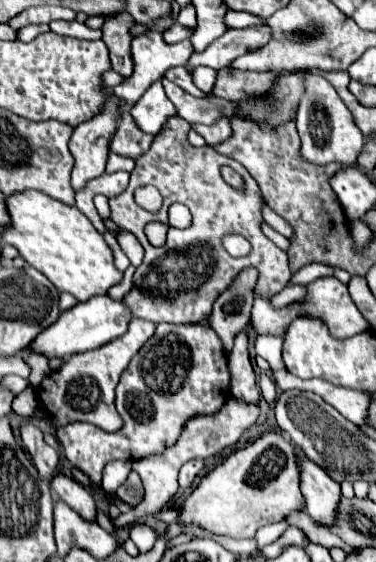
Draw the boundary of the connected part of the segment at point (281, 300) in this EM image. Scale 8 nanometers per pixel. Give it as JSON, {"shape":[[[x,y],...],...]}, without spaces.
{"shape":[[[288,285],[281,292],[274,295],[271,299],[271,305],[274,309],[281,309],[294,301],[302,300],[307,294],[304,285]]]}

